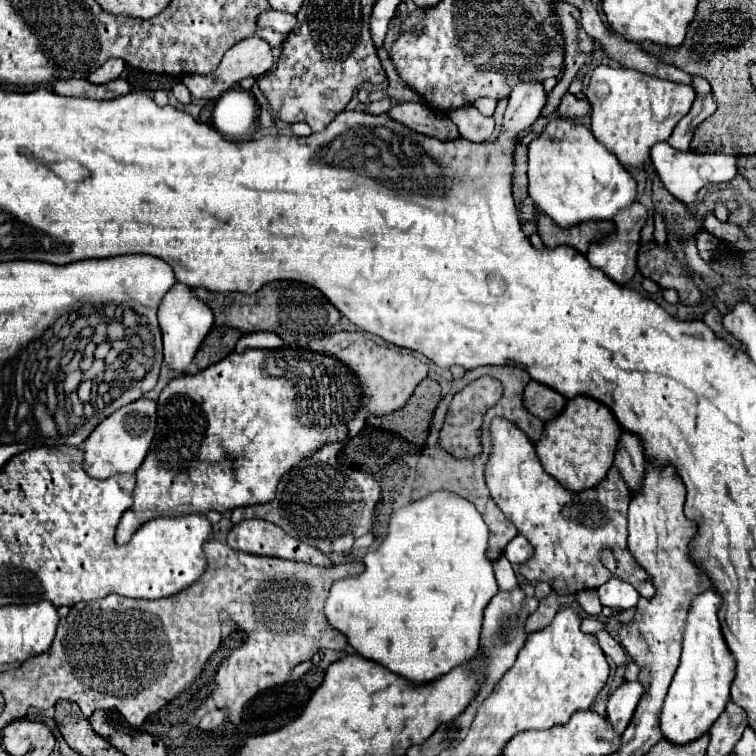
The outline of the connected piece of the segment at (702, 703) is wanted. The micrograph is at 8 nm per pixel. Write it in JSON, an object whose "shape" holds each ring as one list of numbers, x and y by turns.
{"shape":[[706,590,694,598,692,610,686,622,686,634,682,644,682,660,672,678,668,696,660,712,662,736,672,744,694,742,704,736,710,726,724,712,730,702,730,684,736,674,736,662,730,654,718,622,720,596,716,590]]}

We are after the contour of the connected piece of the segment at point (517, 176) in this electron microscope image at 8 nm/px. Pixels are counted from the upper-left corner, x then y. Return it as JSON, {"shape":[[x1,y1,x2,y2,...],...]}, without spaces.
{"shape":[[518,144,516,150,516,172,514,172,514,198,516,198,516,206,518,206,518,214,520,214,520,206,522,206,522,198,526,196,526,148,522,144]]}

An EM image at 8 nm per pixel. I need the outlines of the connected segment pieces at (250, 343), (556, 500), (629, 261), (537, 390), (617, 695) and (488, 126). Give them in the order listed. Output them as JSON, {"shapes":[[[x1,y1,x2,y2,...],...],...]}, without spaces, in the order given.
{"shapes":[[[252,332,252,334,244,334,238,344,236,344,236,352,244,352,248,348,268,348,268,350,274,350,274,348,282,348,284,346,284,340,274,334,274,332]],[[494,418,492,444,492,456,486,464,486,486,504,516,512,520,516,530,534,548,532,558,520,564,520,574,526,580,544,580,560,596,598,588,612,578,612,572,608,572,600,562,600,550,608,546,618,558,618,570,614,576,630,582,644,598,652,598,656,594,648,572,632,558,626,546,630,490,616,468,610,468,608,476,594,490,568,492,544,472,534,446,512,422]],[[634,202,634,206,620,210,618,218,614,218,616,230,602,238,602,242,594,242,594,246,590,246,590,250,586,252,586,258,592,266,600,268,606,276,610,276,614,282,618,284,628,284,630,278,636,272,636,252,638,252,638,242,640,242,640,230,646,222,646,208,640,202]],[[532,380,524,392,524,406,536,418,540,418,542,422,548,422,548,420,554,420,564,410,566,398,556,390]],[[624,682,608,698,608,706,606,706,608,720,618,734,622,734,626,730,642,692,644,692,644,688,640,682]],[[462,106,454,114,446,114,460,130,460,136,470,142,486,142,494,132,494,118,482,116,474,106]]]}

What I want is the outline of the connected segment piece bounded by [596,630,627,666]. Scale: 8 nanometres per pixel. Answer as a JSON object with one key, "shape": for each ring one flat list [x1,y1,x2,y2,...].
{"shape":[[608,630,596,632,596,638,600,642,600,648,606,656,610,657,617,666,624,666,627,663,627,654,621,644,614,640,614,636]]}

